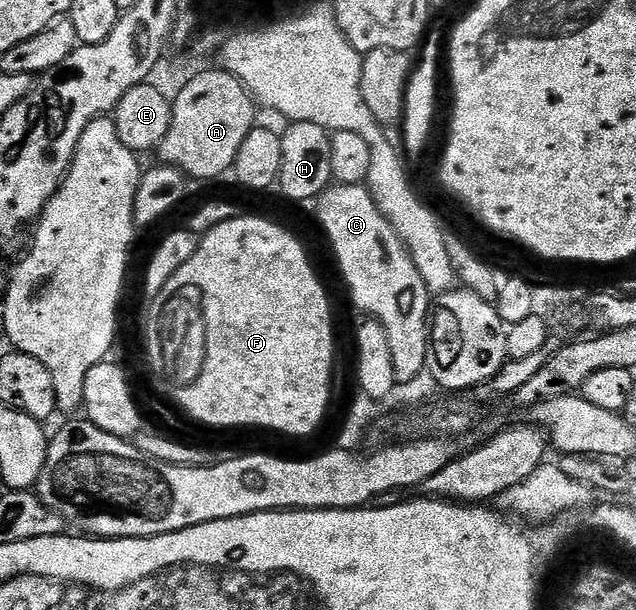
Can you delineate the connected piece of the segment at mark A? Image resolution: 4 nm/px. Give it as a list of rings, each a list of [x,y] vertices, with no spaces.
[[[222,68],[207,71],[186,85],[173,101],[171,127],[158,148],[158,157],[182,170],[188,179],[219,178],[234,167],[241,144],[256,129],[255,110],[255,99],[233,75]]]

